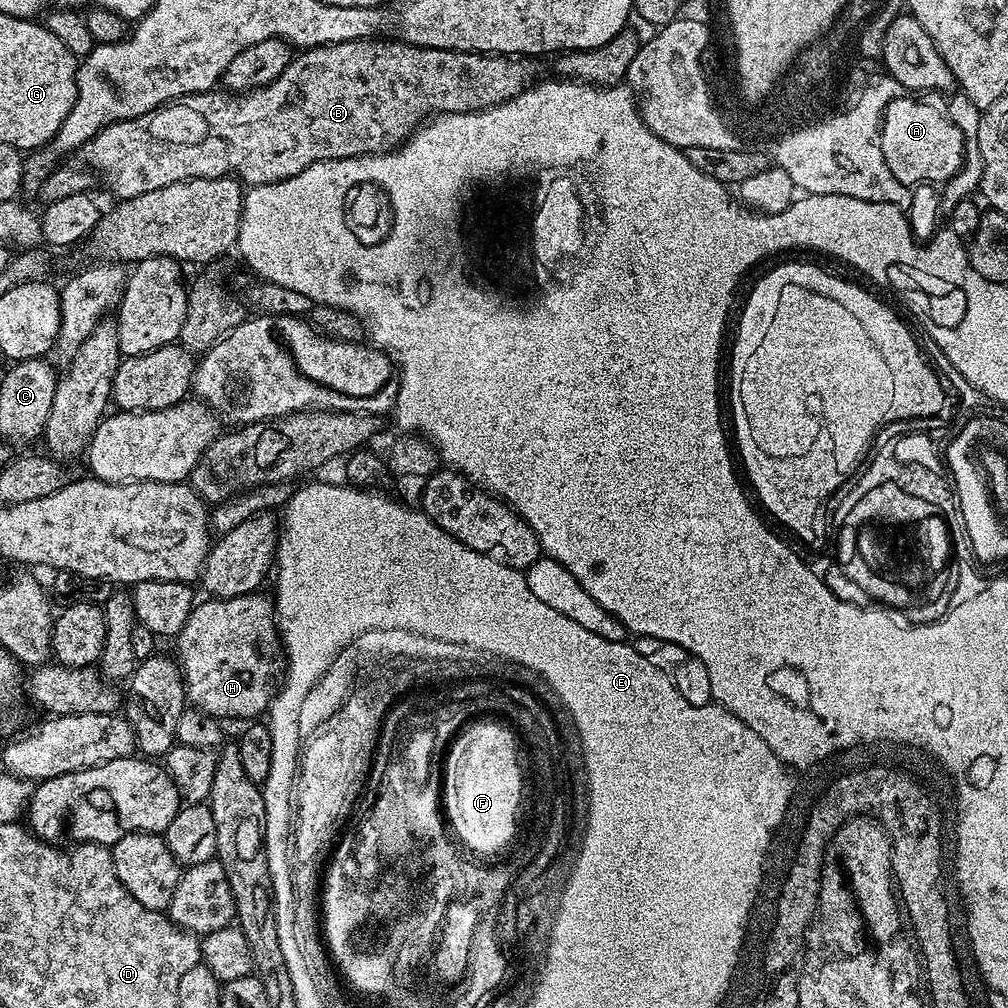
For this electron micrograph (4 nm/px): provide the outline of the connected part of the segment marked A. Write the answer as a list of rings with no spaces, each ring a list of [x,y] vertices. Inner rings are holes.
[[[907,96],[904,98],[898,98],[891,102],[891,104],[887,107],[885,112],[885,121],[882,126],[882,130],[880,132],[880,145],[883,150],[883,157],[886,158],[886,164],[890,167],[890,172],[894,174],[894,178],[898,179],[904,185],[908,187],[915,187],[920,183],[933,183],[933,184],[941,184],[940,182],[946,180],[946,182],[951,181],[954,176],[956,176],[962,168],[964,162],[964,135],[959,128],[959,125],[953,120],[948,120],[947,116],[938,108],[936,108],[932,104],[928,104],[926,102],[918,102],[915,97]]]

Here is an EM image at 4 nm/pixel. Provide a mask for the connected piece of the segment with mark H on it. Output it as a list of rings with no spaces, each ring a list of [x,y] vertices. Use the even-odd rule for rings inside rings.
[[[263,591],[244,593],[238,597],[224,599],[204,598],[204,601],[193,607],[186,626],[175,637],[175,655],[182,665],[184,674],[184,691],[186,700],[193,708],[200,708],[206,714],[217,718],[237,716],[247,721],[259,714],[267,713],[272,697],[278,691],[286,660],[282,655],[280,633],[277,631],[276,609],[271,595],[263,596]]]

